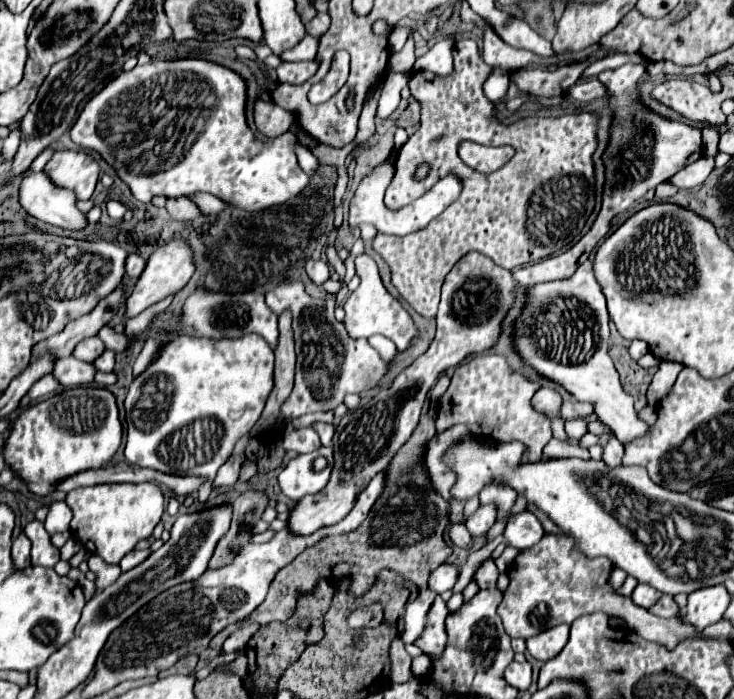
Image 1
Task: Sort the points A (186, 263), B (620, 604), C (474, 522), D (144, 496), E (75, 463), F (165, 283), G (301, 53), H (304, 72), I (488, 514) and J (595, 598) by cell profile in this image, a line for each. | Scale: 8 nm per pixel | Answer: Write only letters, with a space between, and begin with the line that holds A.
A F
B J
C I
D
E
G
H

